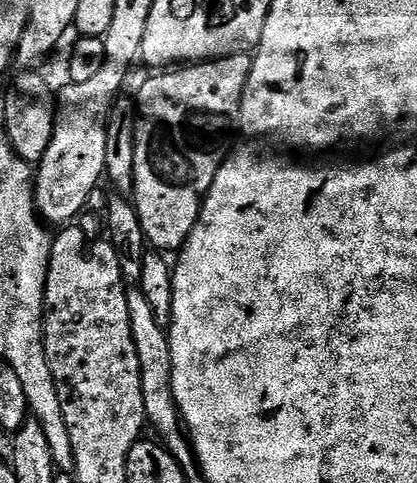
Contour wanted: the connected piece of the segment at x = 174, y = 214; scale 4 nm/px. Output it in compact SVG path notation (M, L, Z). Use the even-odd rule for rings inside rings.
M237 52L216 60L193 62L188 66L177 66L172 70L161 70L146 82L141 93L135 96L136 111L140 123L137 125L135 146L134 184L131 203L139 214L146 241L162 254L180 253L201 213L201 203L215 182L221 164L231 151L229 139L239 128L241 99L251 74L253 57L248 52Z

